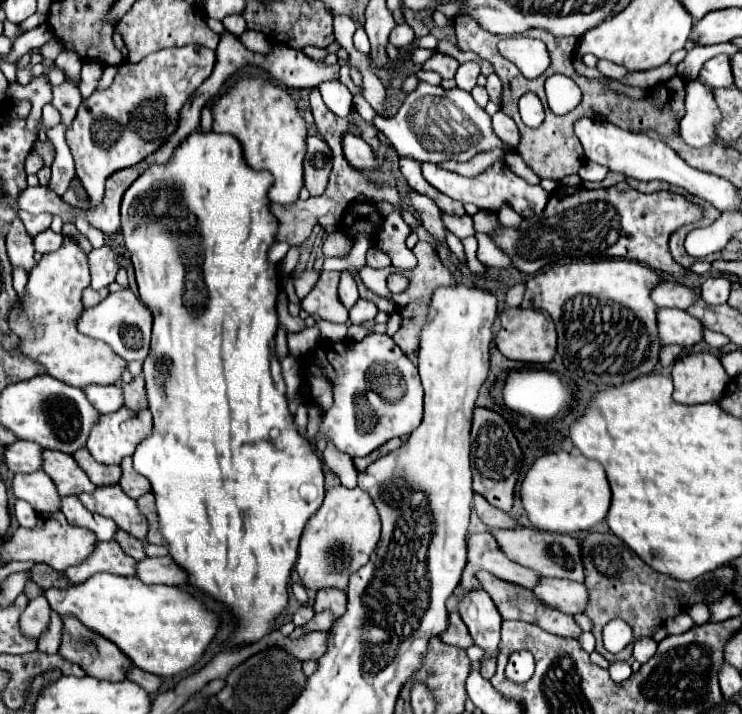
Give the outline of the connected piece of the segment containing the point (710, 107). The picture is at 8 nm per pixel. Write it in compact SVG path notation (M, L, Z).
M687 81L687 113L681 119L681 137L691 147L707 147L715 137L715 127L721 121L721 111L713 95L699 83Z

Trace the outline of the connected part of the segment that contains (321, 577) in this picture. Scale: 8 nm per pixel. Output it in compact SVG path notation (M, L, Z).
M343 485L327 489L323 505L307 521L301 535L299 559L295 567L301 583L313 591L323 587L347 589L349 575L369 561L369 555L379 541L379 531L379 513L367 491L359 487L347 489Z

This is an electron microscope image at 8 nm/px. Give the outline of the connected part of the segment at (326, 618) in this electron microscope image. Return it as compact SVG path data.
M331 611L315 613L315 617L313 617L307 625L297 627L297 629L291 633L291 639L297 639L297 637L301 637L301 635L305 635L305 633L311 633L311 631L329 631L331 625L333 625L333 621L335 621L335 617L333 617Z

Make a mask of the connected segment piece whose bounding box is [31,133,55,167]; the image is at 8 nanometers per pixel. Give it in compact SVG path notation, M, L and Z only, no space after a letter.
M37 133L37 137L35 137L35 143L33 143L31 153L39 155L39 157L43 159L43 165L45 165L45 167L51 167L51 165L53 165L55 147L53 147L53 143L49 143L49 141L41 141L41 139L39 139L39 133Z

